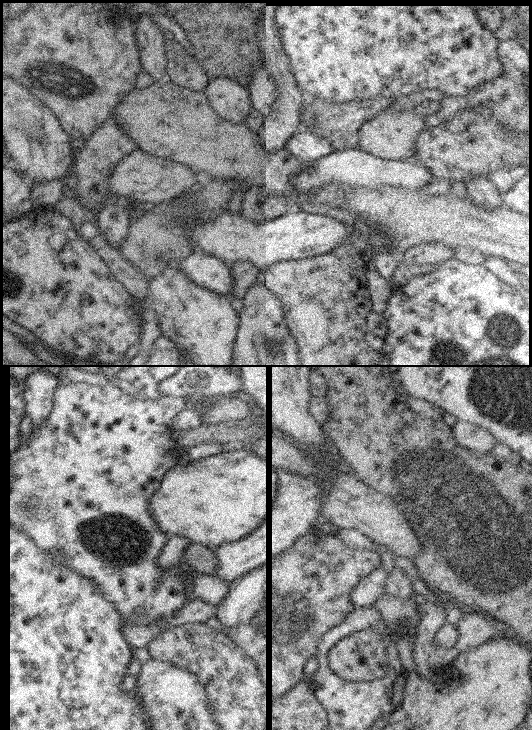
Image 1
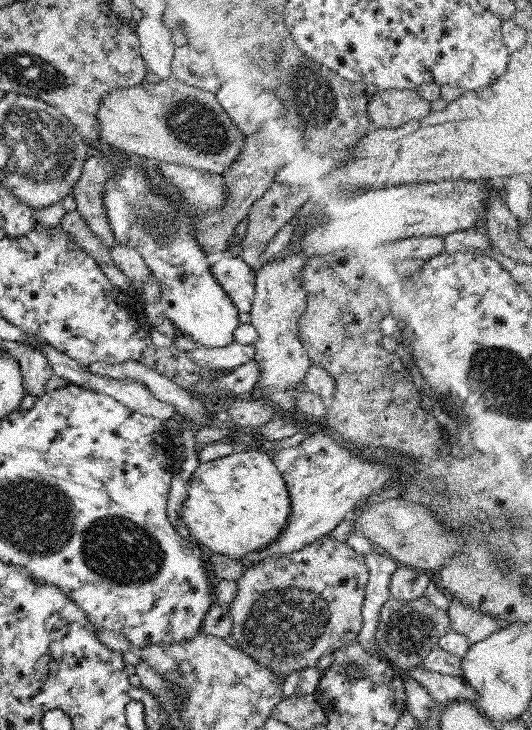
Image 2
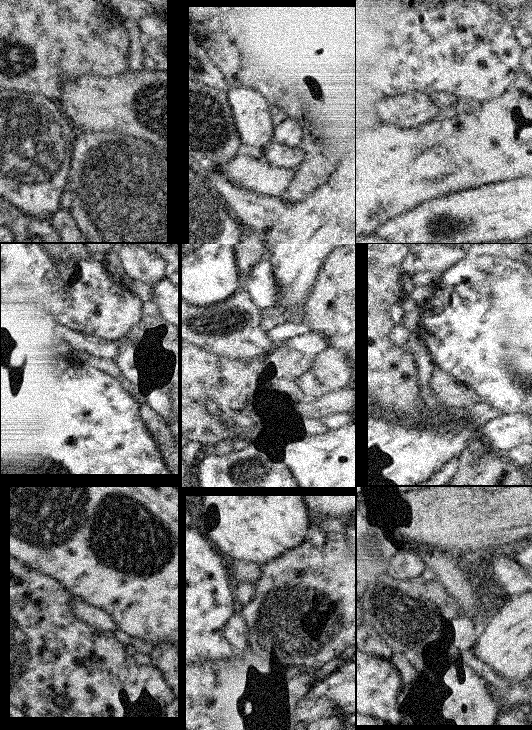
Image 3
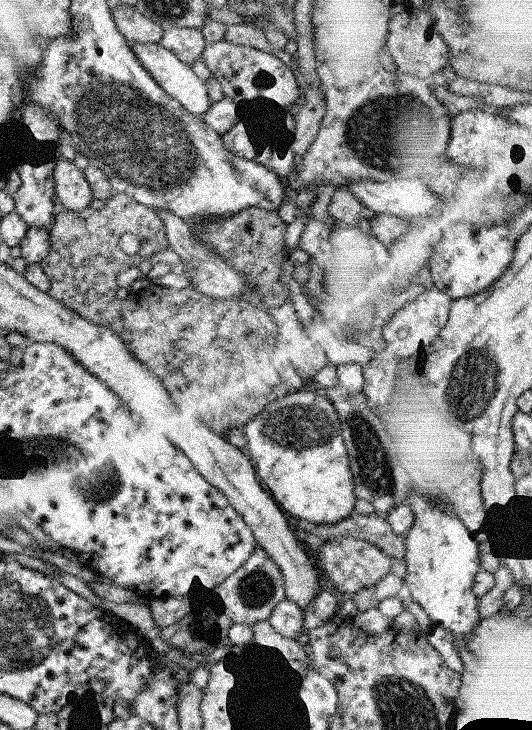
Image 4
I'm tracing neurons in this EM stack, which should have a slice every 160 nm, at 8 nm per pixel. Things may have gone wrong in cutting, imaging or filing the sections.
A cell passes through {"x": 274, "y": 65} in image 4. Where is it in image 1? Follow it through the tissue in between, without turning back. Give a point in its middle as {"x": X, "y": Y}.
{"x": 230, "y": 101}

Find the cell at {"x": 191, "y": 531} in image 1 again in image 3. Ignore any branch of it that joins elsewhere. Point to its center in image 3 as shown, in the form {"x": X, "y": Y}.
{"x": 250, "y": 509}

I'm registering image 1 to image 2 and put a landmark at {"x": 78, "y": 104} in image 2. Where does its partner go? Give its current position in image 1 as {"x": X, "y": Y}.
{"x": 75, "y": 100}

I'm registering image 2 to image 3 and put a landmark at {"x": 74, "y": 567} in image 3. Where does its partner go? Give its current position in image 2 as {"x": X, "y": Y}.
{"x": 70, "y": 587}

